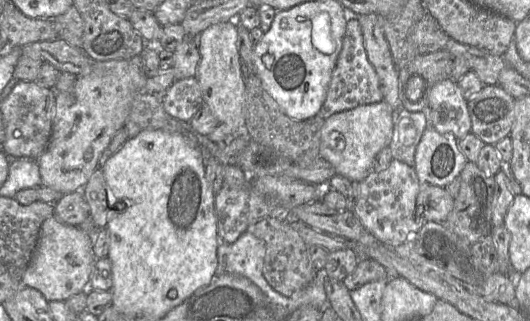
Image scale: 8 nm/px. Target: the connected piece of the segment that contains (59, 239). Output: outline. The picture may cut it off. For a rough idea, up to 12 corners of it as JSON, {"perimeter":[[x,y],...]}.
{"perimeter":[[53,215],[21,284],[48,302],[88,291],[91,237]]}

